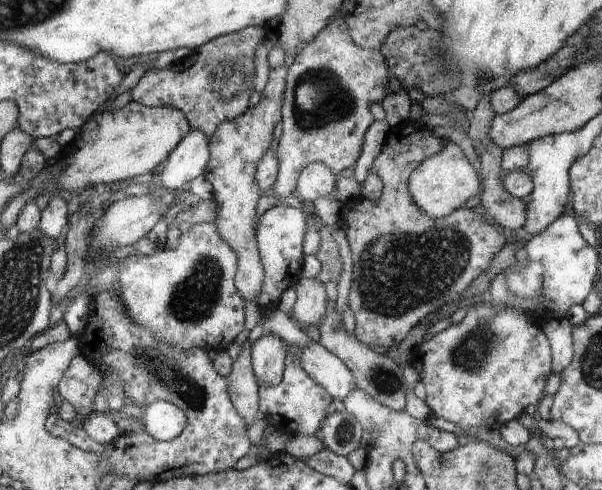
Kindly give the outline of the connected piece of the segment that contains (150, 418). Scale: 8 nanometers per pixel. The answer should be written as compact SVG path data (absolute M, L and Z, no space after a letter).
M157 399L144 407L145 431L160 442L172 442L186 428L186 414L174 404Z

